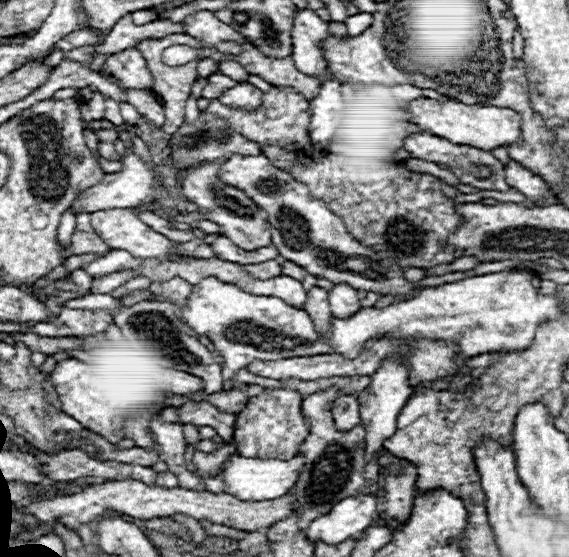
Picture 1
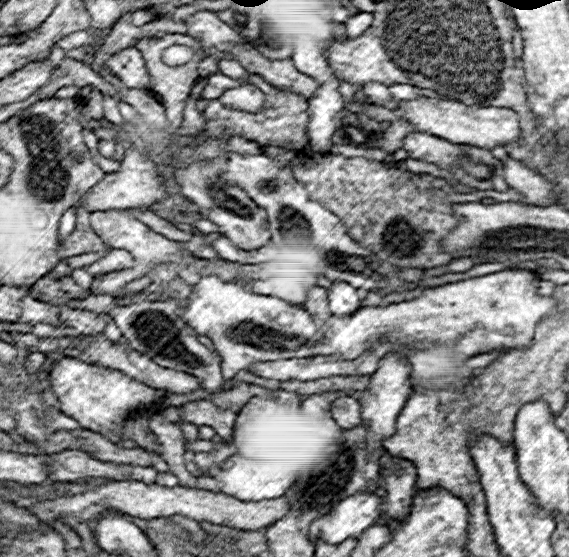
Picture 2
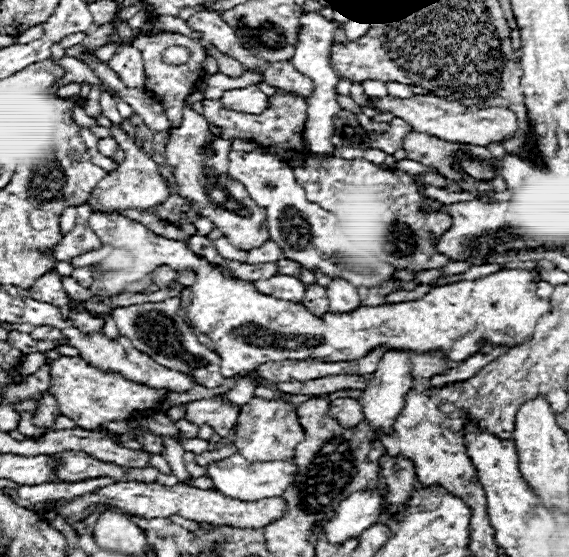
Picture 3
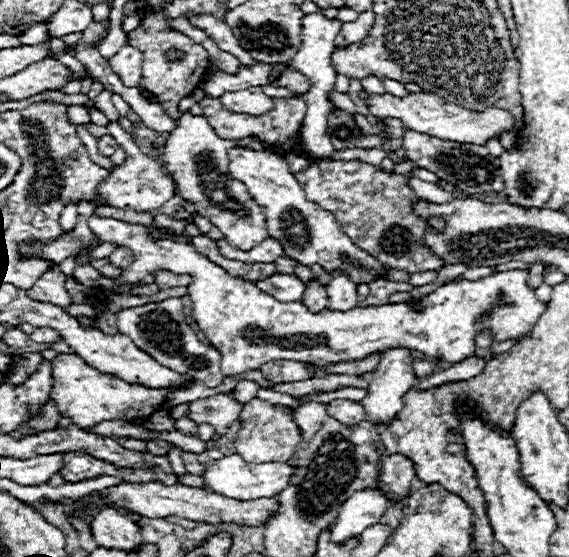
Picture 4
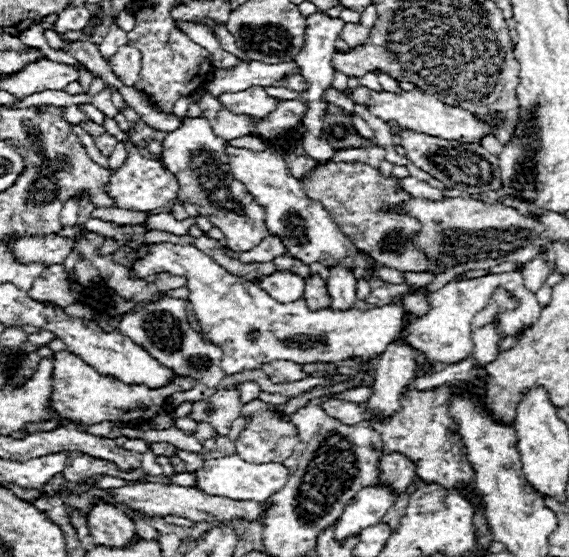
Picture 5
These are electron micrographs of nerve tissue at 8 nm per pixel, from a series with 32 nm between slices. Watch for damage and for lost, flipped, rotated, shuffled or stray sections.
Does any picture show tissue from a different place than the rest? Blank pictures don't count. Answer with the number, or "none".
none

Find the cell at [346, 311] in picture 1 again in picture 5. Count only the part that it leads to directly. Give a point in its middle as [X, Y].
[341, 288]

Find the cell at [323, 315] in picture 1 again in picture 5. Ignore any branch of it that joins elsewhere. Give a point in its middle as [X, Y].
[316, 291]

